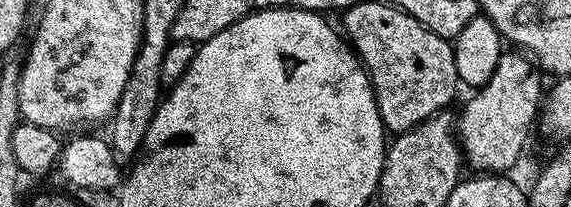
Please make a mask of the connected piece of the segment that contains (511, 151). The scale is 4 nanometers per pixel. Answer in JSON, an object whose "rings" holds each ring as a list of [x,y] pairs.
{"rings":[[[506,51],[503,52],[500,63],[496,63],[496,71],[489,83],[481,86],[478,93],[456,117],[456,132],[458,143],[462,147],[462,156],[465,164],[470,165],[471,170],[482,175],[506,175],[510,168],[522,157],[522,148],[530,137],[530,132],[536,129],[536,122],[540,117],[540,110],[544,100],[544,85],[542,89],[543,74],[536,68],[535,62],[525,52]]]}

